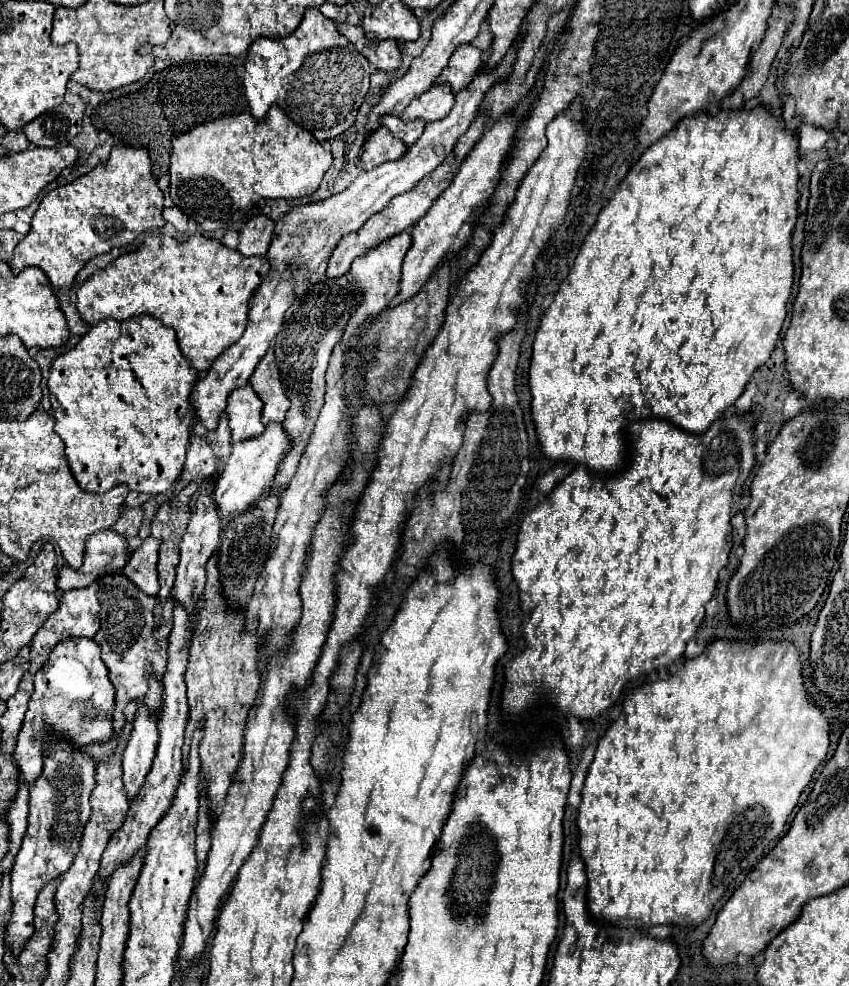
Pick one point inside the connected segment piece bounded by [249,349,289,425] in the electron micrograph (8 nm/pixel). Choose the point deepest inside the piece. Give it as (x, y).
(265, 381)

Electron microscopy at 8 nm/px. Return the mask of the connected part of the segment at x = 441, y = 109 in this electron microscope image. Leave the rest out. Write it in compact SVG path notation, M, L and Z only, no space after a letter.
M433 85L427 93L415 97L403 111L401 119L403 121L415 121L415 119L425 119L425 121L439 121L449 115L451 107L455 103L455 95L451 93L451 87L445 85Z

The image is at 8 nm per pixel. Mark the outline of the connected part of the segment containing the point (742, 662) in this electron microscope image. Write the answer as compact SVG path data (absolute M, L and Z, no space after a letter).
M715 639L711 641L701 655L695 659L685 659L681 669L667 679L643 683L637 689L631 689L623 701L623 711L617 721L605 732L599 741L595 759L587 771L583 785L583 801L579 807L579 849L587 869L587 897L589 911L595 919L609 917L615 925L631 925L631 927L655 927L661 923L673 925L697 925L709 917L713 905L719 897L729 889L731 883L739 875L749 873L757 861L761 861L769 845L777 843L787 829L787 821L791 811L797 807L801 793L813 779L815 769L825 759L829 749L829 719L817 707L807 689L805 689L805 673L799 661L799 649L793 641L781 639L761 639L761 641L739 641L739 639Z

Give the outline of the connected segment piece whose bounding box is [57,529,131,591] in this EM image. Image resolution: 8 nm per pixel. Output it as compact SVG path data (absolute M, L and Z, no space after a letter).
M111 529L93 533L87 537L85 561L81 569L73 571L71 567L63 567L59 571L57 585L61 591L87 587L101 575L121 571L129 561L129 555L131 555L129 543L121 533L115 533Z

